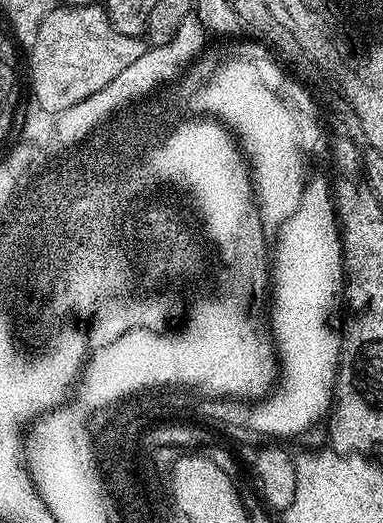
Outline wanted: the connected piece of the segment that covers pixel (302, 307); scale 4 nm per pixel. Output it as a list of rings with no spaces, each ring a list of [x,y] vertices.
[[[313,181],[313,185],[309,185],[309,197],[302,197],[298,209],[280,228],[281,253],[277,252],[277,270],[274,276],[277,278],[277,337],[281,341],[276,354],[283,376],[276,382],[275,391],[278,393],[274,399],[267,397],[260,403],[246,404],[244,425],[246,430],[257,425],[259,435],[265,439],[296,438],[298,433],[322,420],[330,412],[337,379],[337,363],[341,359],[338,330],[336,333],[329,326],[329,312],[333,309],[333,300],[339,297],[339,286],[343,281],[341,231],[335,208],[335,193],[330,182],[321,185],[321,181]]]

